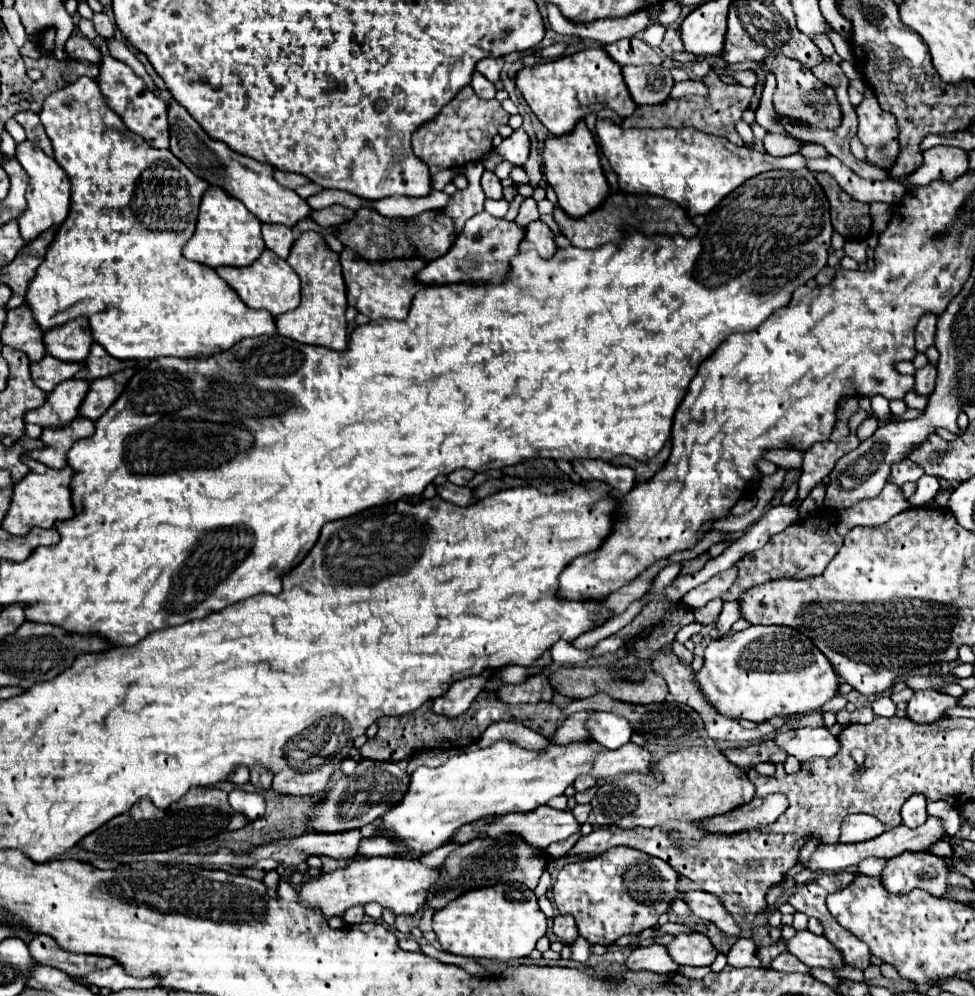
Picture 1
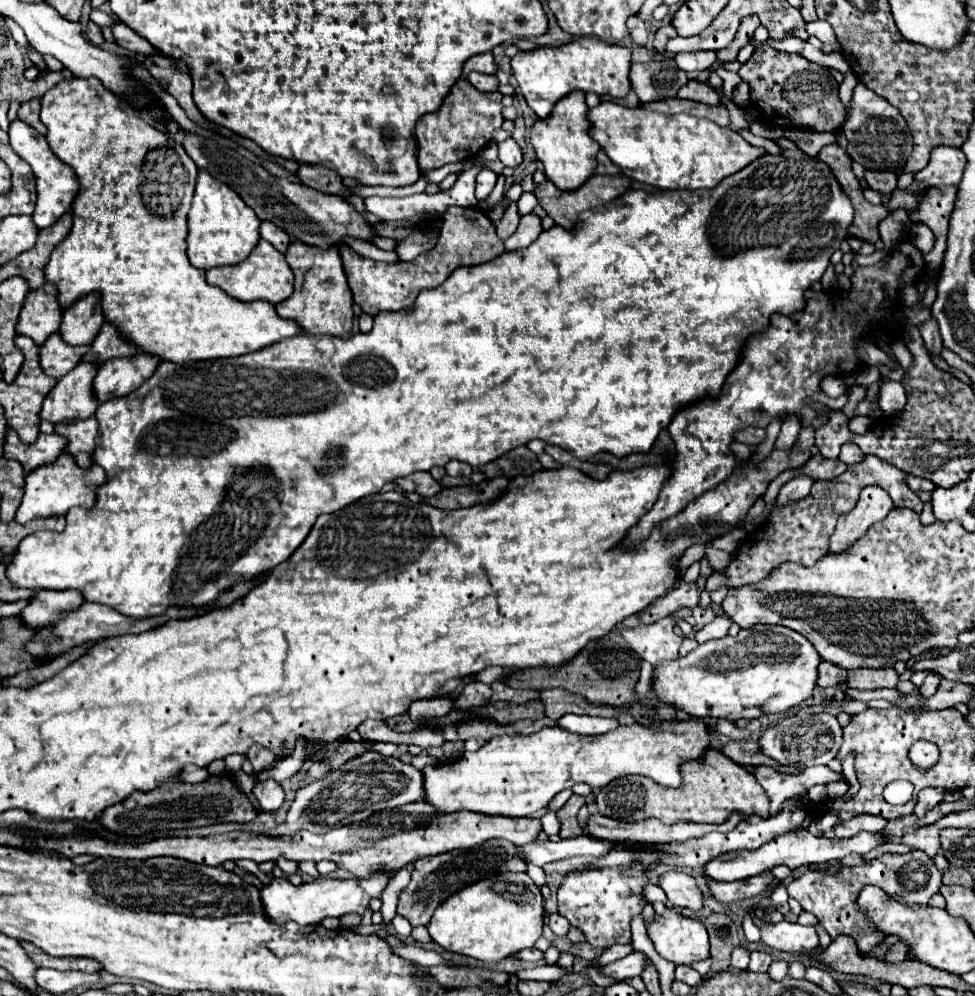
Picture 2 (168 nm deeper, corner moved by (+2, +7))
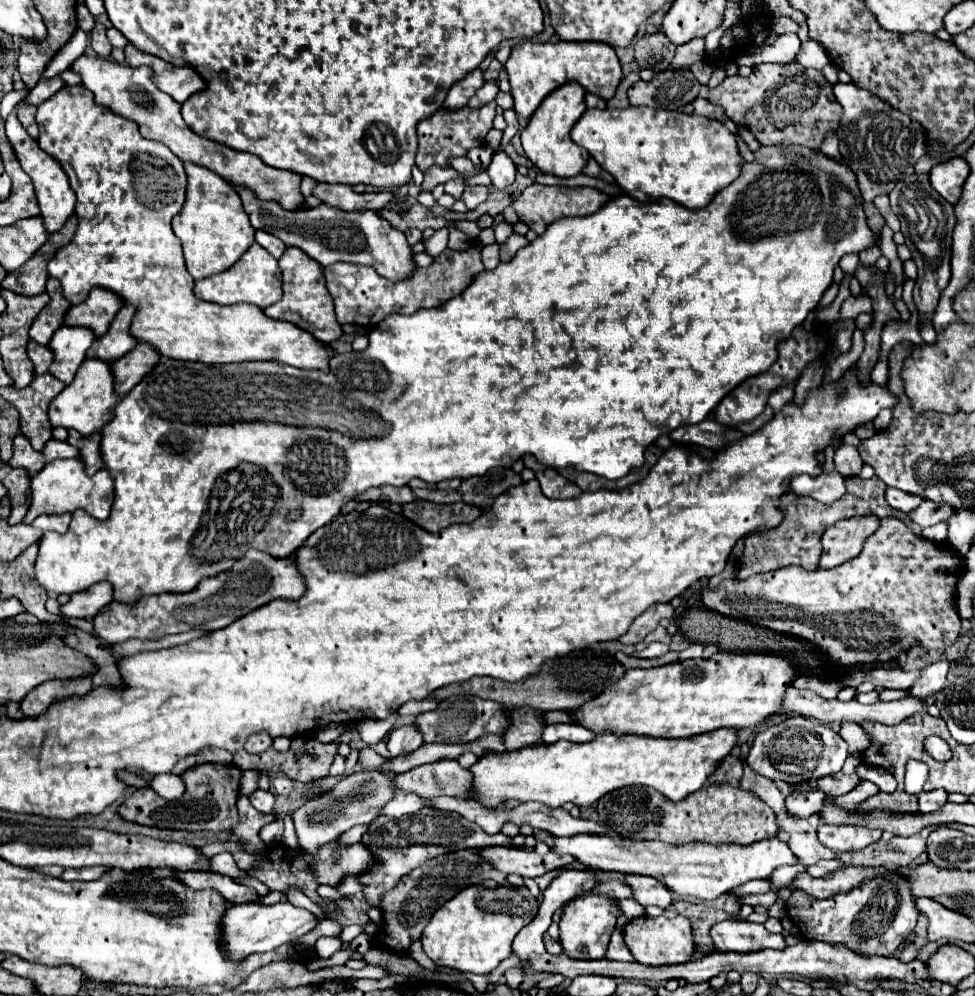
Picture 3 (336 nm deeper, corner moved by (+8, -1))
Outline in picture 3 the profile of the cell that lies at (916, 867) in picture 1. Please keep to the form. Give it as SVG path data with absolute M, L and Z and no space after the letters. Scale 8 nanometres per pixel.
M899 874L879 876L853 888L849 894L835 894L827 900L817 900L807 892L795 890L785 904L789 918L797 922L803 938L845 944L855 954L865 956L893 956L907 942L919 918L909 882Z

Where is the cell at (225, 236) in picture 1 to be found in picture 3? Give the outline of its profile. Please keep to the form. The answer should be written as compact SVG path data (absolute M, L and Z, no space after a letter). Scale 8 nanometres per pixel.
M185 162L187 174L187 198L181 212L173 218L173 232L183 244L185 264L189 274L199 280L233 266L241 254L255 242L255 228L243 212L239 194L223 182L213 170Z

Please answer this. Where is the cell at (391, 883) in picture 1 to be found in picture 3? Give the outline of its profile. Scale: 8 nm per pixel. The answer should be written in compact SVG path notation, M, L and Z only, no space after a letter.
M257 902L237 904L227 910L227 914L223 914L223 954L227 954L227 958L231 958L233 962L241 962L253 952L267 952L275 950L281 944L289 944L295 938L313 930L315 926L317 918L311 912L297 908L289 902L273 906L263 906Z

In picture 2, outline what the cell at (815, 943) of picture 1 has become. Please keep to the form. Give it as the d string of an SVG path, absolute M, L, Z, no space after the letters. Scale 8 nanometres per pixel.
M779 922L767 928L761 928L761 940L781 952L793 954L811 954L819 946L819 934L813 926L801 926L791 922Z

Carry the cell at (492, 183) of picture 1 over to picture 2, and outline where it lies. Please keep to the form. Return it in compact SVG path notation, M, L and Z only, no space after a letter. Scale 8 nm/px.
M481 170L479 176L477 176L477 190L475 190L475 196L481 200L481 198L487 198L491 194L491 190L495 188L495 182L497 182L497 174L493 170Z

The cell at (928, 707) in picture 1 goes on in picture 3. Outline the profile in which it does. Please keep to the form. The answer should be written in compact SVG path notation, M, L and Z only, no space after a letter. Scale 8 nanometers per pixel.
M939 660L939 662L925 666L921 670L921 676L913 682L909 694L917 698L927 698L931 694L937 694L945 684L947 670L949 670L949 660Z

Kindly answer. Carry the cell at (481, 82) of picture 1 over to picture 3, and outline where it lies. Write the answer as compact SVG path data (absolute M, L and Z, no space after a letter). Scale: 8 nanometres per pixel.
M485 82L485 84L475 92L475 96L469 100L469 108L479 108L479 106L483 106L483 104L489 104L491 100L495 100L497 92L499 92L499 88L497 88L495 82Z

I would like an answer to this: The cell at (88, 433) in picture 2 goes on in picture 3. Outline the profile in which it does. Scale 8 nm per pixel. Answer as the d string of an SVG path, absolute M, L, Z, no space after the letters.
M69 430L69 438L67 442L71 446L77 446L81 450L81 460L85 462L87 466L87 474L95 474L97 470L103 468L103 460L99 456L99 442L87 438L87 436L81 436L77 430Z

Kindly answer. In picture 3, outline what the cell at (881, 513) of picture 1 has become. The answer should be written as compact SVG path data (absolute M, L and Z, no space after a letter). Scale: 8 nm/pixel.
M857 516L857 518L841 520L831 528L827 528L821 538L823 556L819 566L827 570L859 556L863 542L877 530L877 526L879 526L877 518Z

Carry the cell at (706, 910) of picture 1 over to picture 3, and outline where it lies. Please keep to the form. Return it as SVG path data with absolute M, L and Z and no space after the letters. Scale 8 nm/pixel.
M627 874L625 876L625 884L633 890L635 900L641 906L661 906L661 908L671 908L671 892L659 884L655 878L651 876L641 876L641 874Z

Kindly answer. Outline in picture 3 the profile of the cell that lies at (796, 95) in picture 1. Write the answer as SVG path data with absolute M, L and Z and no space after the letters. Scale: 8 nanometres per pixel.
M759 64L751 76L729 76L717 88L711 88L707 100L723 106L725 114L737 124L751 130L761 146L801 144L819 150L825 134L837 130L843 108L835 102L833 88L821 70L791 64Z

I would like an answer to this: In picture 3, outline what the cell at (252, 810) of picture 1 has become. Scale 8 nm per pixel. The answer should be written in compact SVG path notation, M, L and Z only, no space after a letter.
M255 790L251 796L249 796L251 804L263 812L263 814L269 814L273 810L273 802L275 802L275 796L273 792L267 792L267 790Z

